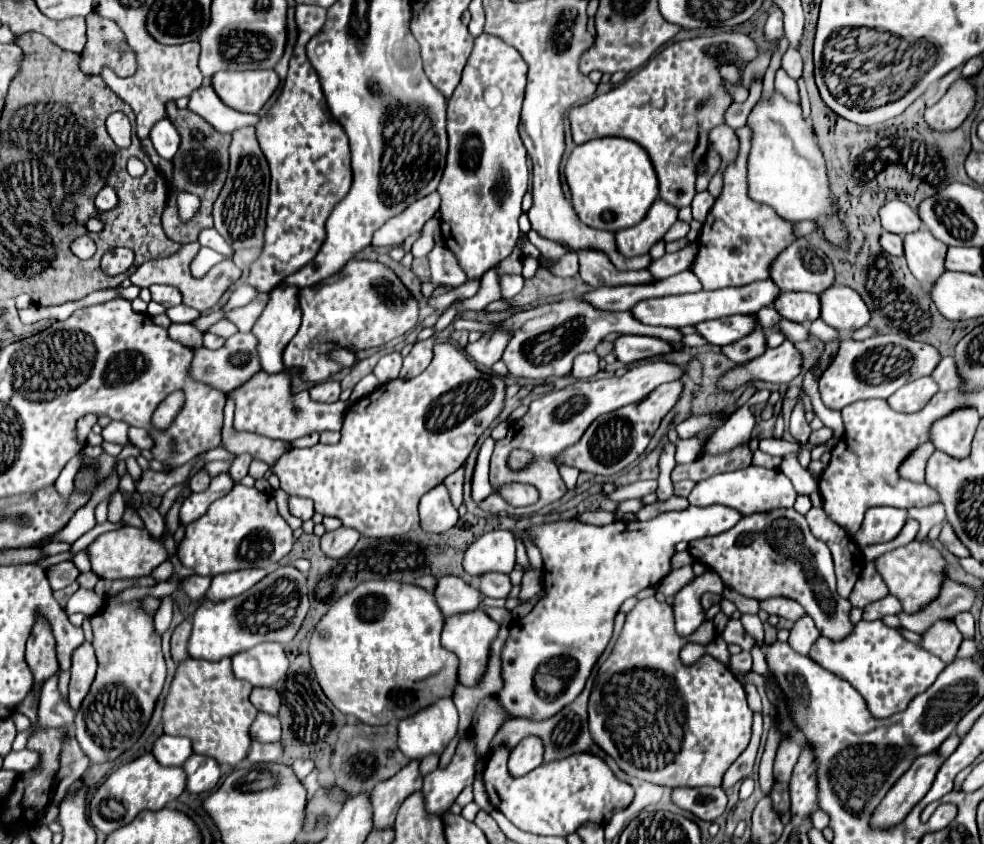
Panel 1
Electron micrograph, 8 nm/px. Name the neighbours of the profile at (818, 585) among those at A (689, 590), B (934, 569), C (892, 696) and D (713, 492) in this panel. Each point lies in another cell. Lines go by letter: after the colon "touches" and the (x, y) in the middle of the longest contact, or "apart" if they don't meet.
A: touches (719, 576)
B: apart
C: touches (841, 639)
D: touches (767, 510)

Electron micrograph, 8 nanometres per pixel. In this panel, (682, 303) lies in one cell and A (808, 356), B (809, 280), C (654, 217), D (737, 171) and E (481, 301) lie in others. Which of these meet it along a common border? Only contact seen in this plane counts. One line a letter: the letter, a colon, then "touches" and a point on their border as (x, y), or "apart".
A: apart
B: touches (775, 284)
C: apart
D: touches (736, 286)
E: apart

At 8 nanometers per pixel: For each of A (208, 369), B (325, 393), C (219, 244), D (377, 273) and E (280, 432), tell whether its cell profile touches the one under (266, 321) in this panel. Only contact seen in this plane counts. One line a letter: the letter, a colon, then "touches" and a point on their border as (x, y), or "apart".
A: touches (256, 350)
B: apart
C: apart
D: touches (296, 330)
E: touches (272, 373)

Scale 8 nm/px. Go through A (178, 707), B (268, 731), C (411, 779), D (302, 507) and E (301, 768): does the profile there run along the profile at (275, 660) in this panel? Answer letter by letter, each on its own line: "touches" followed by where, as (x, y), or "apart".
A: touches (237, 677)
B: apart
C: apart
D: apart
E: apart

